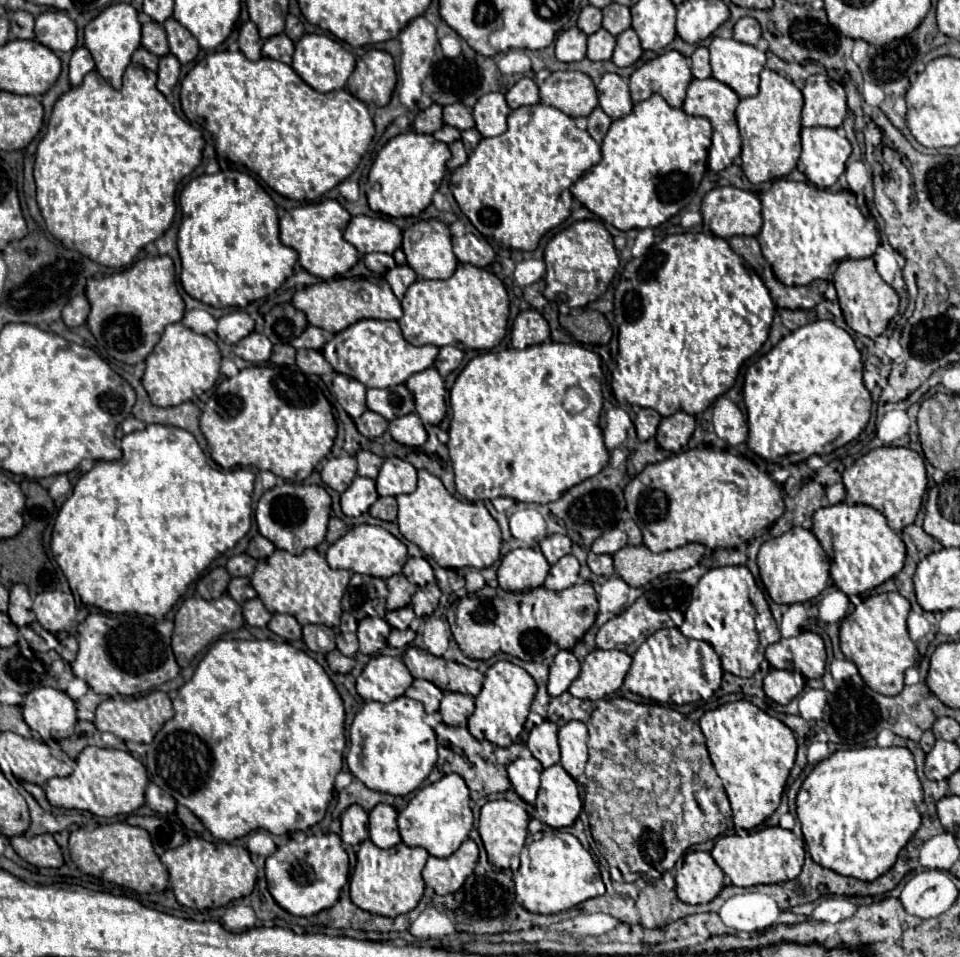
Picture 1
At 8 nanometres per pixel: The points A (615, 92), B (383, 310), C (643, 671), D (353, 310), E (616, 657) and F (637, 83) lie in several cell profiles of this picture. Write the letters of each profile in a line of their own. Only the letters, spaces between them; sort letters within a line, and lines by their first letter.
A
B D
C
E
F

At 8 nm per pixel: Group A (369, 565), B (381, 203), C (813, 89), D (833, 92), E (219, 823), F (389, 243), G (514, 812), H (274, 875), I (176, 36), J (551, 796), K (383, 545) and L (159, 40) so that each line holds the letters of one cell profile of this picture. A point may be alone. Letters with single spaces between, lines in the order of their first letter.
A K
B
C D
E
F
G
H
I
J
L

